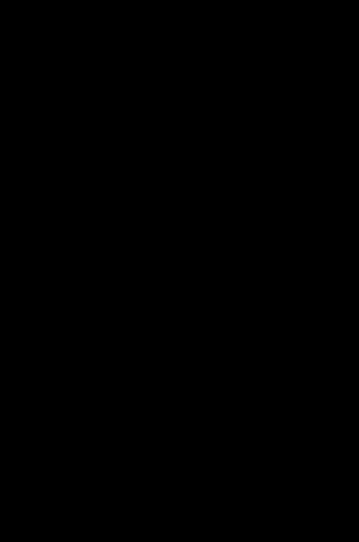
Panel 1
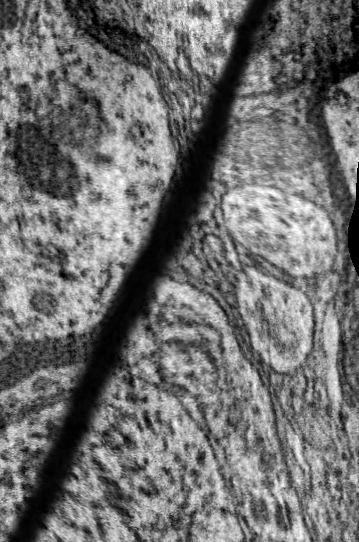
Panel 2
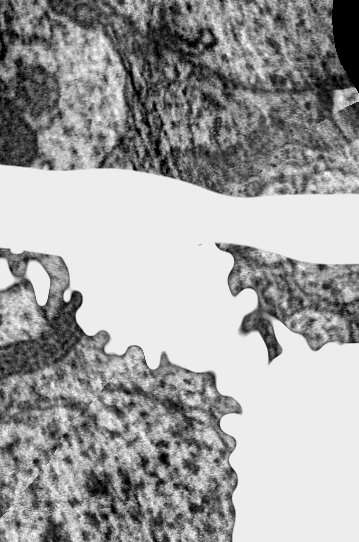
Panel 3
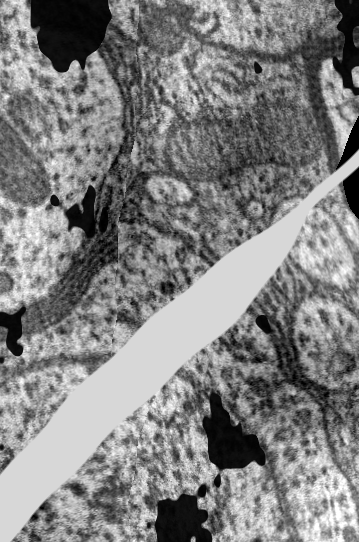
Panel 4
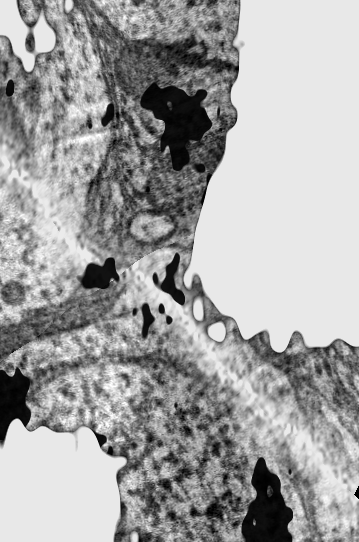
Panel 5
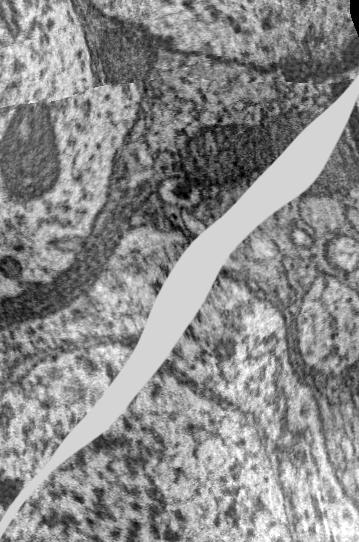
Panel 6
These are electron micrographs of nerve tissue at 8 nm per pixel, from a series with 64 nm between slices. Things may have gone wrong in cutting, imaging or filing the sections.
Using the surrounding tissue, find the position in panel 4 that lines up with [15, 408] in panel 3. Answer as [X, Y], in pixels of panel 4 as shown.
[12, 373]

